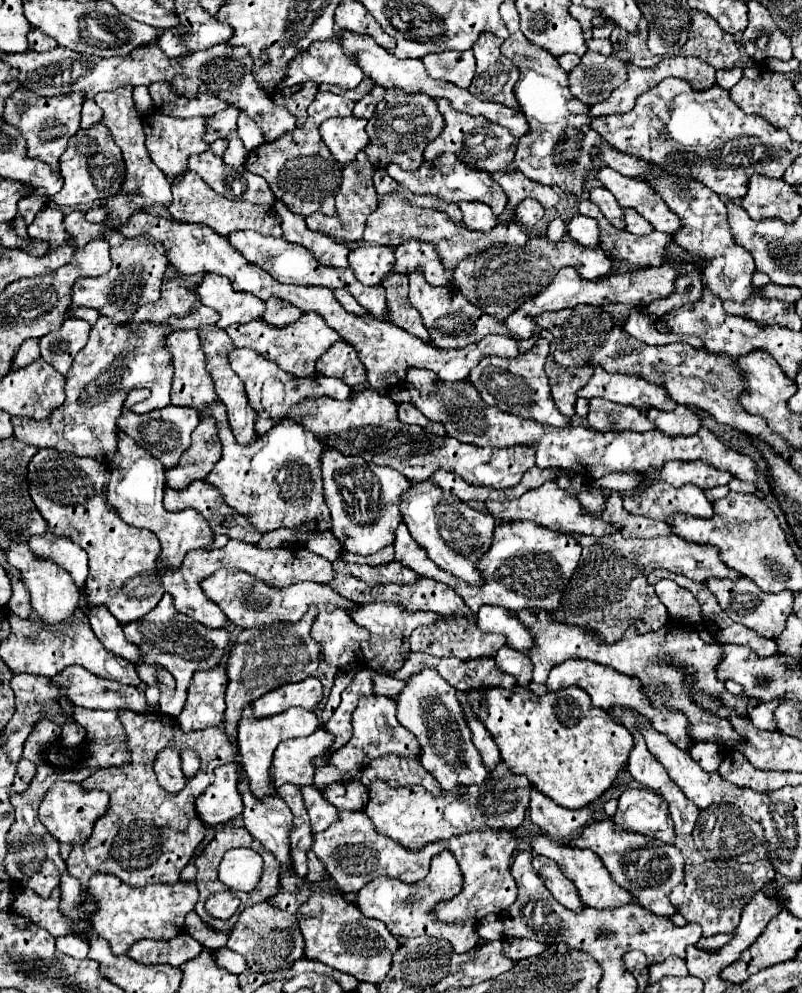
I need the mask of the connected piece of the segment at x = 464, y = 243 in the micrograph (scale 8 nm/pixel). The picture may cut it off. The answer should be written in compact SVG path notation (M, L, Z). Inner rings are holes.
M393 193L389 197L381 199L379 207L369 215L367 227L365 227L363 233L363 241L369 244L396 248L408 239L419 239L419 241L431 243L435 247L437 255L441 255L441 263L445 263L445 271L449 271L449 275L451 275L455 271L455 267L459 265L459 261L467 259L469 255L479 255L481 251L487 251L493 245L525 245L527 239L529 239L529 233L523 227L519 227L515 221L501 221L493 231L477 233L477 231L465 229L465 225L461 225L461 223L455 223L443 211L413 207L413 205L409 205L407 199L403 199L401 195ZM387 228L390 228L390 230L387 231Z

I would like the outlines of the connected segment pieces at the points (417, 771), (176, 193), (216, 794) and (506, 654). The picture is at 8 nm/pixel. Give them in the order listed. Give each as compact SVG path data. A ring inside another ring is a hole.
M385 755L381 759L373 760L365 767L361 782L369 787L372 779L381 779L392 787L421 785L433 795L443 793L441 785L421 767L421 763L417 759L407 759L407 757L397 757L397 755Z
M185 171L185 175L181 179L177 179L173 183L173 203L169 205L169 213L177 219L177 221L187 221L187 223L205 223L209 225L215 233L229 237L229 233L233 231L245 231L245 229L253 229L271 237L281 237L281 225L277 215L273 213L273 209L261 209L259 205L247 203L247 201L229 201L223 195L217 195L207 183L203 183L203 179L199 179L195 173Z
M237 761L233 763L227 763L227 765L221 765L217 767L215 771L215 781L203 791L201 799L197 799L197 813L199 817L209 823L209 825L219 825L219 823L225 823L225 821L231 821L235 817L239 817L243 813L243 801L241 801L241 793L237 791L237 783L241 779L241 765Z
M501 647L493 659L499 671L513 675L521 687L529 687L533 665L529 659L525 659L525 655L519 655L511 647Z

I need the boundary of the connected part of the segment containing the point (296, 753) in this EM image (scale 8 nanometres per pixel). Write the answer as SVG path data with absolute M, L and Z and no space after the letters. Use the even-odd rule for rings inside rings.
M319 727L309 737L289 739L279 743L273 757L273 781L275 787L283 783L295 783L295 785L311 785L313 781L313 759L317 755L325 755L329 751L329 743L333 741L333 735Z

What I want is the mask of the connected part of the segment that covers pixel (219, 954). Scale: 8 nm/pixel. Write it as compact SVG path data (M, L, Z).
M227 947L213 951L213 959L215 959L215 963L219 967L223 967L223 969L235 973L235 975L239 975L241 971L245 971L245 965L247 965L245 959L243 959L243 955L239 955L239 953L235 953L235 951L227 949Z

